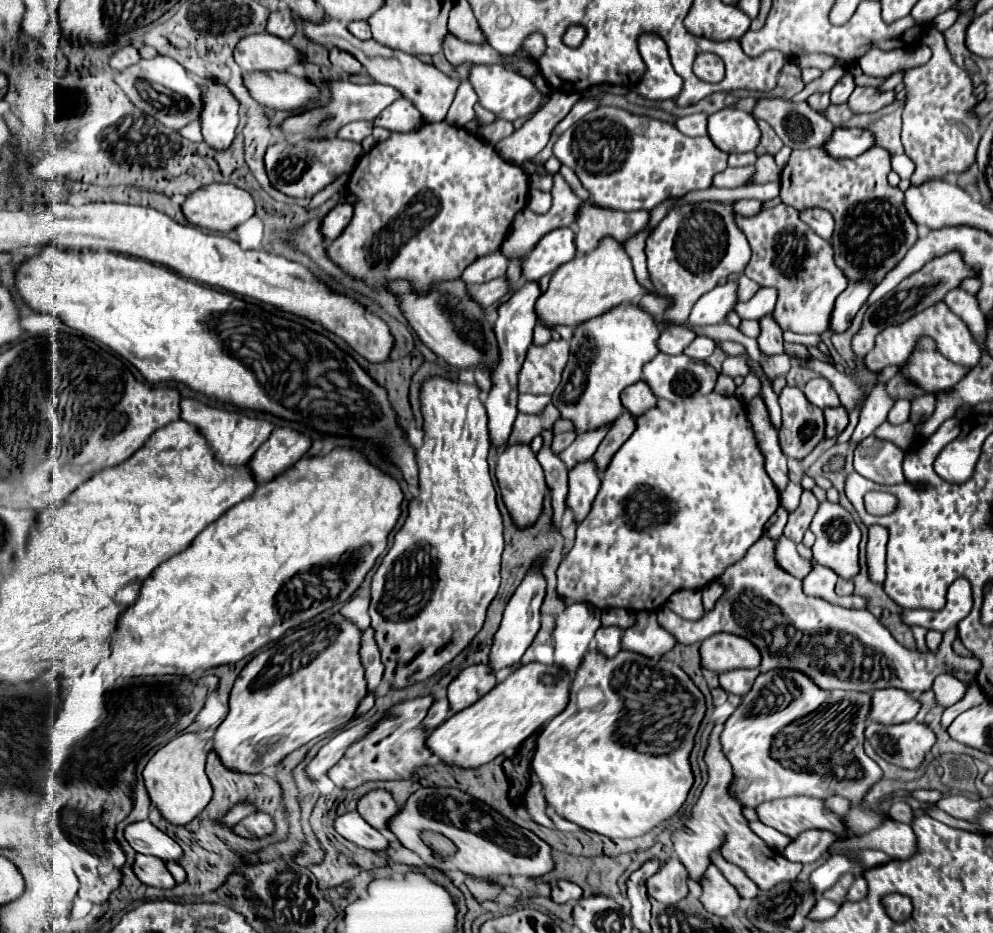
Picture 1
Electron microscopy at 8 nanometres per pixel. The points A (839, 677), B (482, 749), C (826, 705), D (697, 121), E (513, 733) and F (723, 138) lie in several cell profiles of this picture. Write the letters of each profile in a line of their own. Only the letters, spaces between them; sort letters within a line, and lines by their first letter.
A
B E
C
D
F

